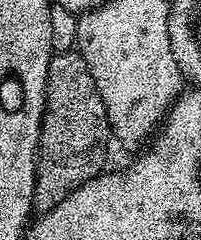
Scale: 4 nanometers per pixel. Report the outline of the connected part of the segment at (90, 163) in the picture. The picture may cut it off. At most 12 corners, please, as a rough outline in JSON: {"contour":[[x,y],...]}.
{"contour":[[76,49],[54,54],[33,208],[106,169],[105,100]]}

